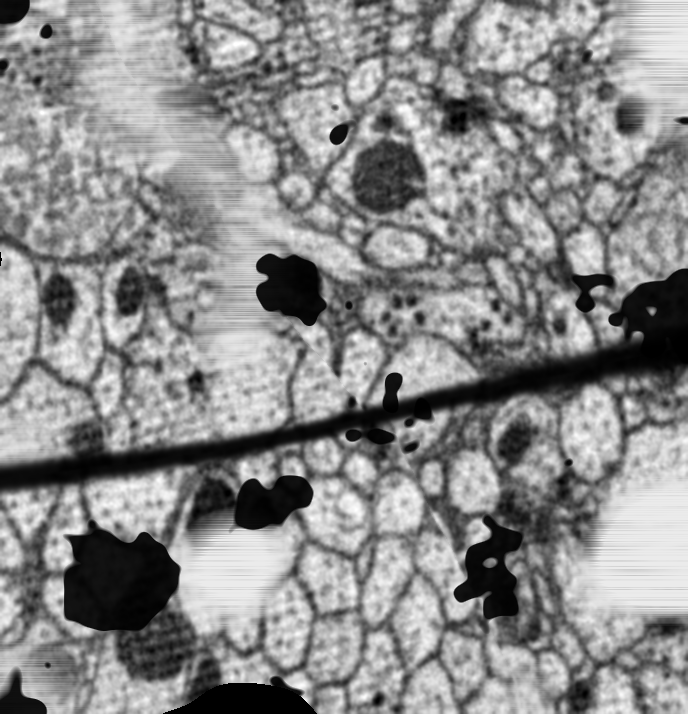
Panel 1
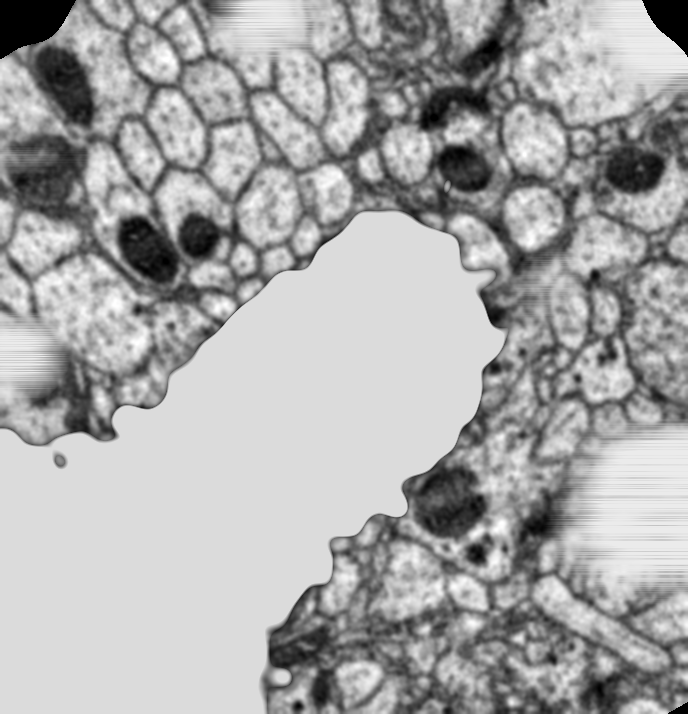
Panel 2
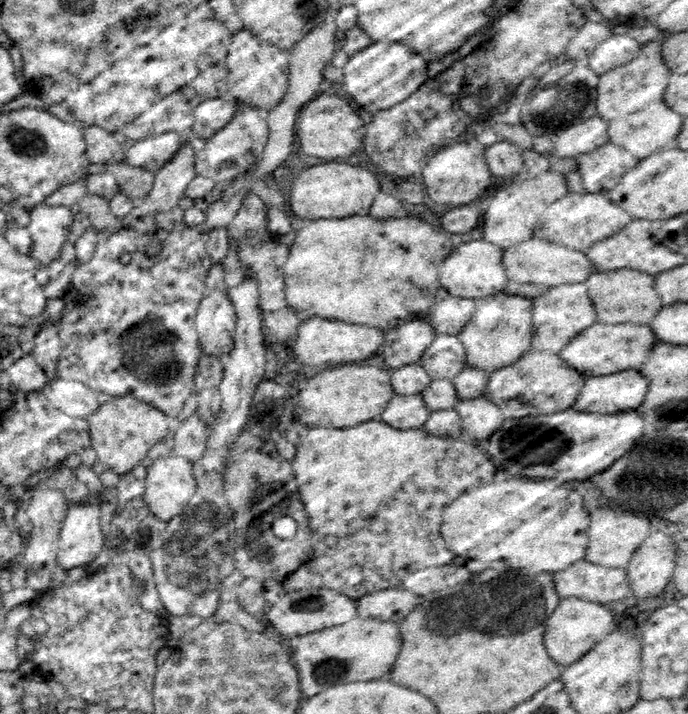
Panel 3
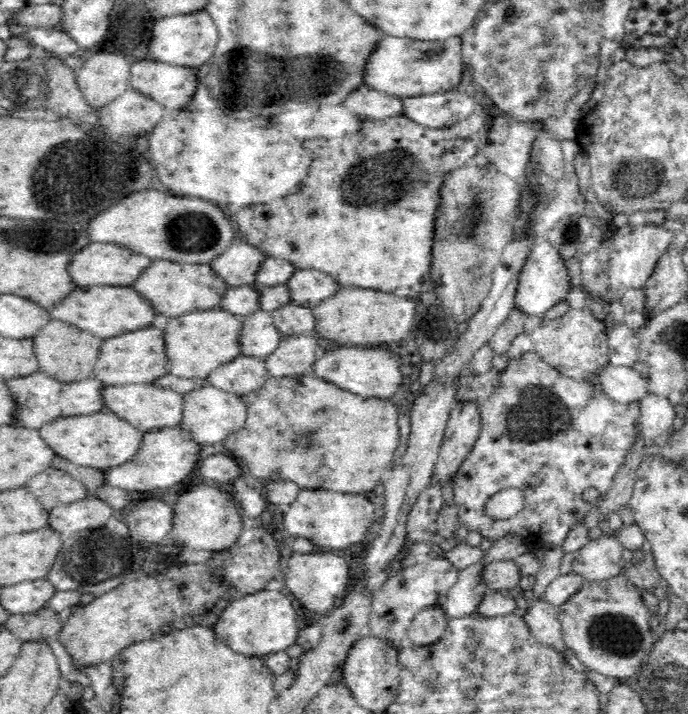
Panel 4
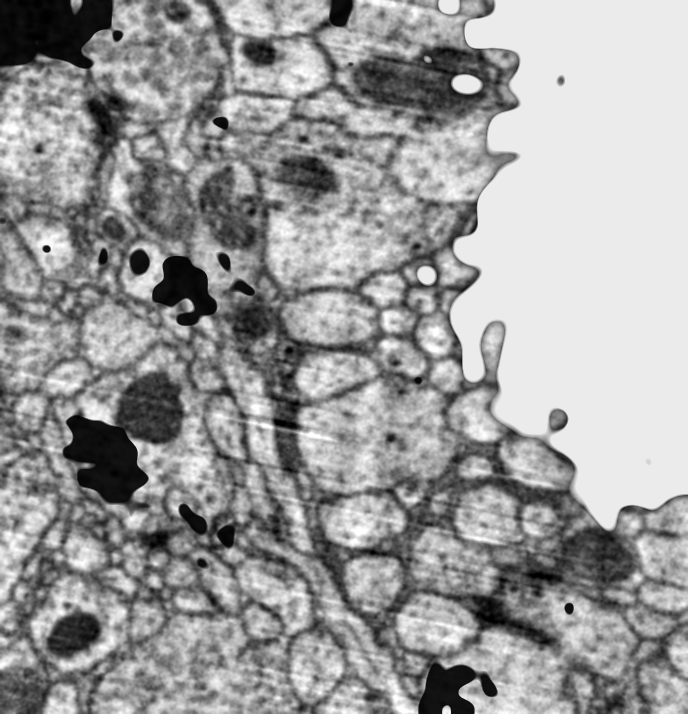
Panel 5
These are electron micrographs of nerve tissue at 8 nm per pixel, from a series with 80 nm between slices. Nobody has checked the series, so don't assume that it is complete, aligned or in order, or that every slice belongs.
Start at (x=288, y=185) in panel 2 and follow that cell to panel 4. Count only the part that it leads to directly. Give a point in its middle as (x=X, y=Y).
(x=199, y=342)

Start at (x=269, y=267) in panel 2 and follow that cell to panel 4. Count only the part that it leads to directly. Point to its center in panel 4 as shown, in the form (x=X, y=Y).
(x=260, y=337)

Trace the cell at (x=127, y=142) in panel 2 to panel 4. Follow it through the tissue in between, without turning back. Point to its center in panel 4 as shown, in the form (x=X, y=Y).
(x=100, y=264)

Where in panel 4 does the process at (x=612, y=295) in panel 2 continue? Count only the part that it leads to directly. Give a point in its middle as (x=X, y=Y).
(x=430, y=626)

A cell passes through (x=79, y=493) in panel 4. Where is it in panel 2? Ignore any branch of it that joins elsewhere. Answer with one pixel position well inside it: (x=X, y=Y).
(x=332, y=32)

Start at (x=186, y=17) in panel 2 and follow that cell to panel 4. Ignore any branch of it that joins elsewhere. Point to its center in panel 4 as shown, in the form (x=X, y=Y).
(x=9, y=358)

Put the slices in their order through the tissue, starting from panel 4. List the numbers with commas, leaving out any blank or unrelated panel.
4, 5, 3, 1, 2

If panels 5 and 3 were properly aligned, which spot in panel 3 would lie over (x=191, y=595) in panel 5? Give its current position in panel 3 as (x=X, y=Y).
(x=146, y=155)

